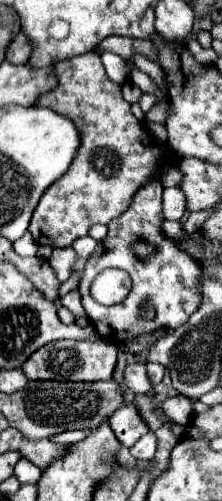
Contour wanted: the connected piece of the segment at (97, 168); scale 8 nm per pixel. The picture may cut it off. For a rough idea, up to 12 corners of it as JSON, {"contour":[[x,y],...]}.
{"contour":[[98,53],[56,63],[36,105],[80,149],[28,231],[70,247],[172,161]]}

